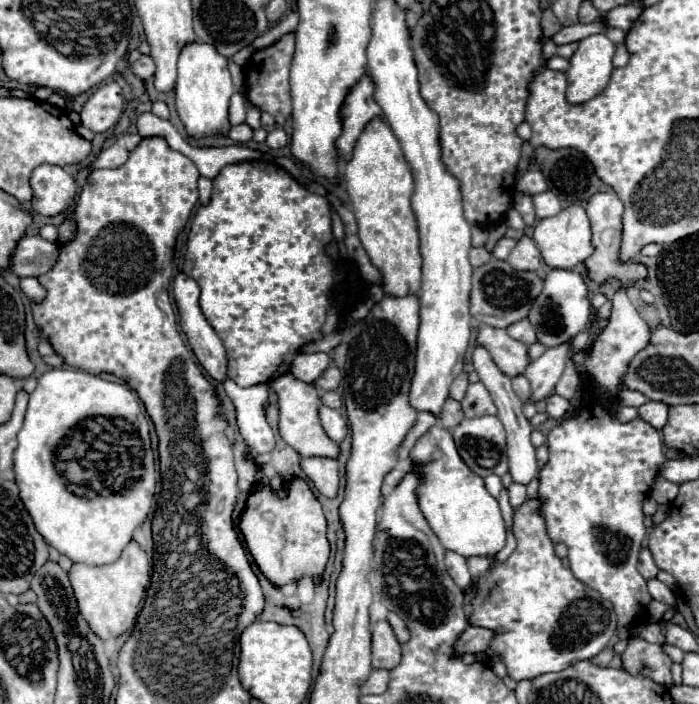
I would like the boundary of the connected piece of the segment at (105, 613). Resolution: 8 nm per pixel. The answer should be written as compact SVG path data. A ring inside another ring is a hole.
M132 541L120 555L120 559L112 565L90 567L82 563L74 563L70 569L70 583L74 589L74 597L78 609L92 633L102 641L110 637L120 637L130 631L136 623L136 617L142 609L142 601L146 595L146 587L150 585L150 563L146 553Z

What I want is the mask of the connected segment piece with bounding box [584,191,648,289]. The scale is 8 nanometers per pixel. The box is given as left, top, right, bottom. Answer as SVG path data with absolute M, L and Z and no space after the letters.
M606 191L606 193L596 193L588 205L586 205L586 213L592 225L592 245L594 245L594 253L584 261L586 265L586 273L594 283L604 283L608 279L616 279L620 283L620 287L630 287L636 281L644 281L648 277L648 267L644 263L634 263L634 261L622 261L620 259L620 241L622 241L622 211L624 205L620 203L620 199L616 197L614 191Z

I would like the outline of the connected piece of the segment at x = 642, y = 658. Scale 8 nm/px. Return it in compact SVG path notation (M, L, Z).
M636 639L628 645L628 649L622 655L622 665L626 671L630 673L644 673L648 675L652 681L670 687L672 675L670 675L670 665L672 659L668 655L664 655L660 645L650 645L642 639Z

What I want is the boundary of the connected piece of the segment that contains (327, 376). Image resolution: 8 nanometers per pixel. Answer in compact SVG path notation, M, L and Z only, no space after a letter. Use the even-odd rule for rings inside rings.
M332 365L332 367L328 367L328 369L324 371L324 375L320 375L320 379L318 379L318 387L324 389L324 391L338 389L340 381L342 381L342 373L338 371L338 367Z

